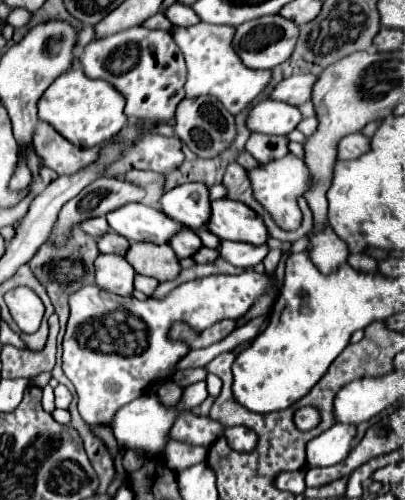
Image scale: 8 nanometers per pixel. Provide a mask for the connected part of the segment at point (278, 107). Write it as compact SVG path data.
M259 101L247 111L245 125L251 133L265 135L289 135L301 121L301 113L293 105L281 101Z

